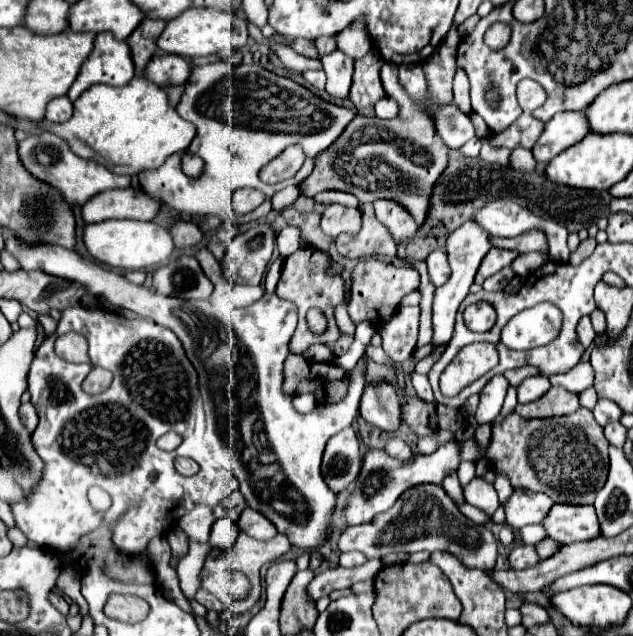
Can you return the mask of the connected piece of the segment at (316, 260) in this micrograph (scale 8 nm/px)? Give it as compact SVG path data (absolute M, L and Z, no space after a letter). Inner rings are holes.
M300 247L296 253L292 253L292 257L284 259L282 275L280 275L278 285L276 285L276 295L280 299L294 301L296 307L298 307L298 327L296 327L294 337L290 341L290 351L292 353L302 355L312 345L318 345L318 343L332 345L332 343L336 343L340 339L340 329L338 329L336 319L334 319L334 307L346 299L346 287L344 287L342 275L330 275L330 265L332 265L330 253L322 251L322 249L314 249L314 247ZM310 307L322 309L326 319L328 319L328 331L324 335L320 335L320 337L316 337L316 335L312 335L308 331L306 311Z

